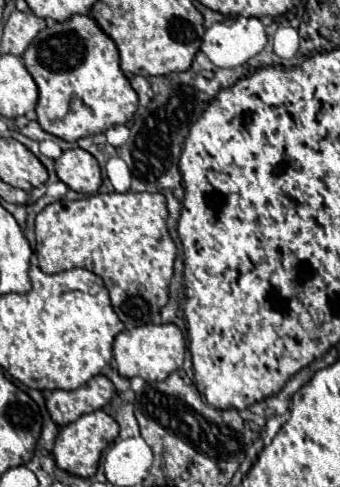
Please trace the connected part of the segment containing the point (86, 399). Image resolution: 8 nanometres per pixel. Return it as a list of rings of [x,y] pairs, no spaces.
[[[95,375],[91,381],[73,391],[51,391],[47,397],[47,411],[55,425],[65,427],[79,415],[97,411],[109,403],[115,387],[105,375]]]

